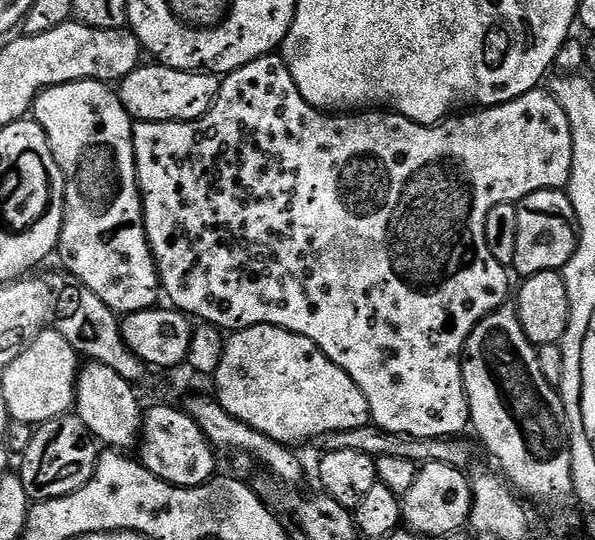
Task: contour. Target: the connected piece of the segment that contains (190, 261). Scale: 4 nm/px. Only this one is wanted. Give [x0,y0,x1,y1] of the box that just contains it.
[134,53,572,439]

